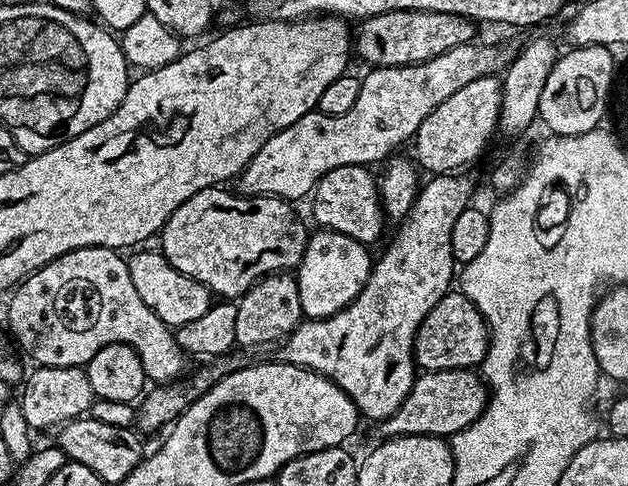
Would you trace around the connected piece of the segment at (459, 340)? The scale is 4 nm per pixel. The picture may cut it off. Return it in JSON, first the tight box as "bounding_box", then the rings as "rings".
{"bounding_box":[415,291,491,371],"rings":[[[461,291],[446,293],[429,311],[415,336],[415,363],[420,370],[447,371],[449,369],[475,369],[482,366],[491,348],[491,331],[487,328],[487,318],[477,311],[477,307]]]}

